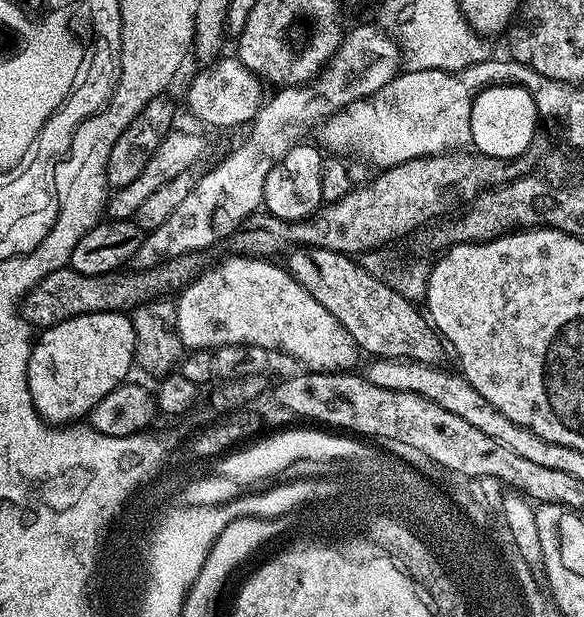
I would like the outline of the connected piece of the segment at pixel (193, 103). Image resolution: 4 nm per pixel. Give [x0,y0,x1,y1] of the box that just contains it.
[186,55,264,128]

